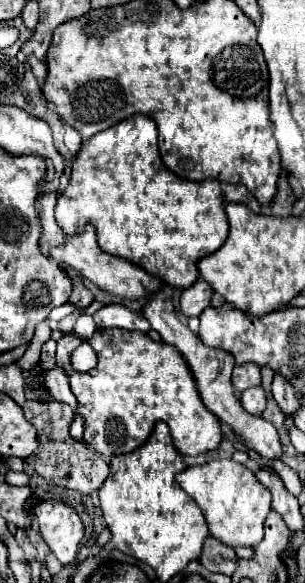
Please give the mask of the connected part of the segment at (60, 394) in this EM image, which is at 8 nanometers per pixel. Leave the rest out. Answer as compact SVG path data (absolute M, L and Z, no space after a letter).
M48 369L44 373L40 373L40 379L42 381L42 387L48 391L48 395L56 401L62 401L62 403L68 403L72 407L72 411L76 411L76 397L72 395L70 391L70 385L68 385L68 377L64 377L64 371L62 369Z

